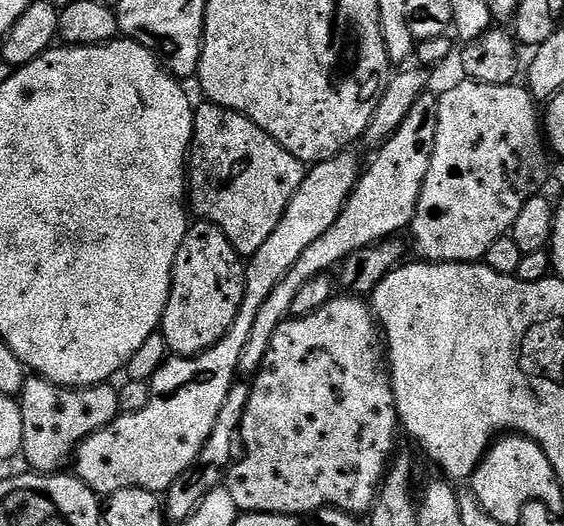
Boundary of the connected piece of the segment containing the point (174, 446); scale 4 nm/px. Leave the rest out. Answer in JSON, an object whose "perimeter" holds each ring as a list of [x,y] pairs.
{"perimeter":[[[341,153],[333,159],[327,159],[321,163],[307,168],[302,185],[298,193],[290,201],[286,213],[282,213],[282,221],[266,237],[266,242],[258,253],[254,253],[247,260],[244,268],[244,300],[238,309],[238,317],[234,317],[234,325],[226,334],[218,340],[209,351],[203,351],[200,355],[191,357],[169,357],[154,373],[150,381],[152,392],[150,401],[146,409],[138,413],[121,413],[117,415],[113,423],[108,423],[101,431],[95,431],[81,443],[74,456],[74,474],[77,479],[82,480],[91,491],[95,491],[97,496],[111,497],[115,491],[137,487],[157,493],[167,492],[170,485],[183,471],[202,453],[202,445],[210,437],[214,425],[218,421],[218,413],[222,413],[222,401],[226,401],[226,393],[230,393],[233,383],[237,382],[240,362],[242,361],[242,349],[246,349],[246,341],[250,341],[250,329],[254,326],[254,317],[258,317],[258,309],[262,309],[266,297],[274,293],[274,285],[294,269],[294,261],[302,257],[307,247],[322,237],[334,221],[342,213],[342,209],[348,203],[348,198],[352,195],[352,190],[356,188],[356,183],[362,174],[362,163],[352,156],[352,153]]]}

